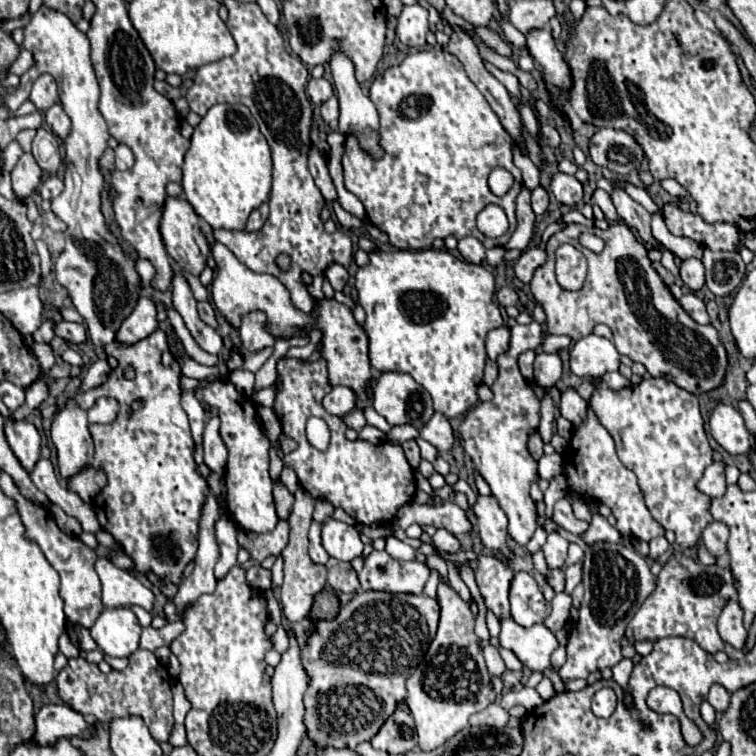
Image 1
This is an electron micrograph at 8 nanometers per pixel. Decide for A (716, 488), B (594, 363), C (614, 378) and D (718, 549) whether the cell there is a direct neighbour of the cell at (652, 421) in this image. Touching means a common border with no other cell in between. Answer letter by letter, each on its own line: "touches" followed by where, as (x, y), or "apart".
A: touches (700, 479)
B: touches (591, 376)
C: touches (612, 387)
D: touches (703, 528)

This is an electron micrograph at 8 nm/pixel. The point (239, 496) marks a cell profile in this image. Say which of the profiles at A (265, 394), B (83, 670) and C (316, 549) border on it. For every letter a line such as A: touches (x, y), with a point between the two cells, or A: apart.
A: touches (253, 402)
B: apart
C: apart

